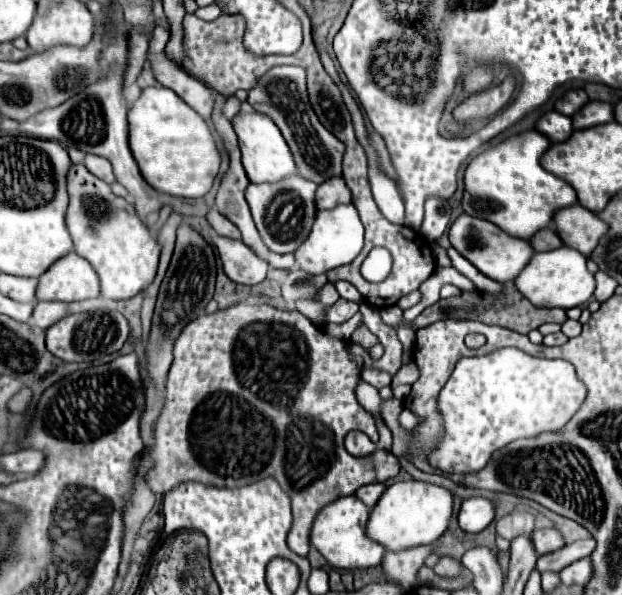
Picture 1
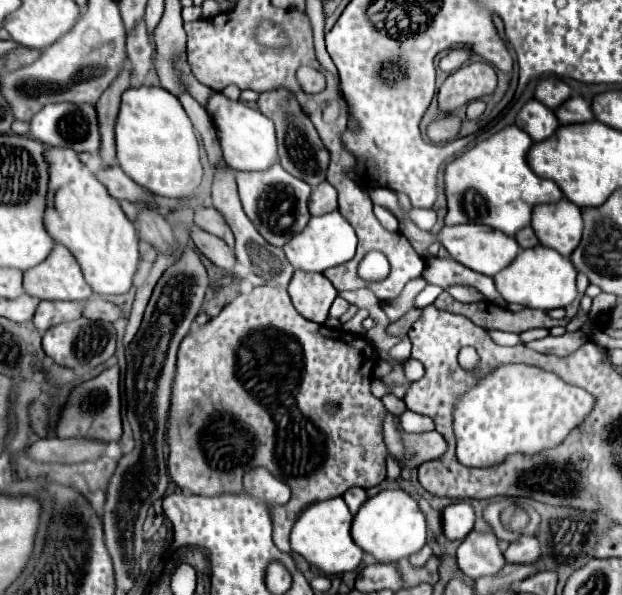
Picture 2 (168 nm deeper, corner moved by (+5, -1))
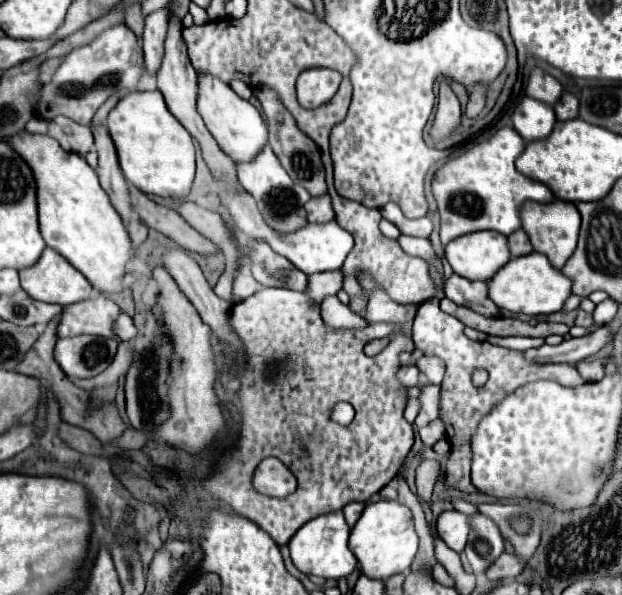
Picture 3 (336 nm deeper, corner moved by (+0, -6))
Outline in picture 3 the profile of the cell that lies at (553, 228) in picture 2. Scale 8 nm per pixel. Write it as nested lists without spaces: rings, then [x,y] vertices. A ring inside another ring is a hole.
[[[529,200],[529,204],[525,204],[525,208],[521,208],[521,228],[527,232],[527,236],[533,244],[533,250],[545,254],[557,270],[563,268],[563,264],[569,260],[571,252],[577,246],[579,224],[581,224],[581,216],[573,202],[553,200],[549,204],[537,204],[537,202]]]

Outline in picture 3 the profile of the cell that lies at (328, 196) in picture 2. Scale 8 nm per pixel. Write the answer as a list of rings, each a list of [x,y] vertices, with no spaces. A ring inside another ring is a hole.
[[[329,194],[311,198],[305,204],[305,210],[307,210],[307,222],[311,222],[311,224],[323,224],[323,222],[331,222],[335,218]]]

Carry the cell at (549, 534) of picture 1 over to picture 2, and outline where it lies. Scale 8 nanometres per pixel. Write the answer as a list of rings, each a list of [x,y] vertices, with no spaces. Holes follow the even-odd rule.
[[[520,535],[504,553],[510,563],[536,563],[540,559],[540,543],[534,535]]]

